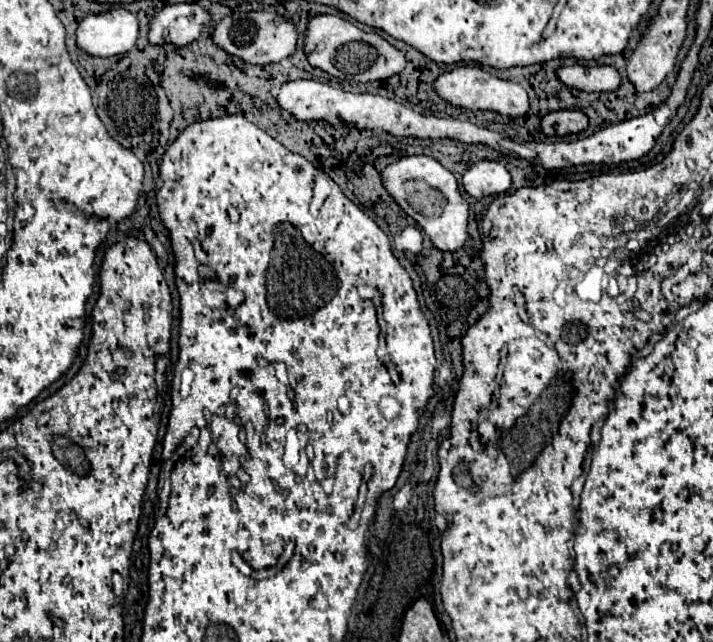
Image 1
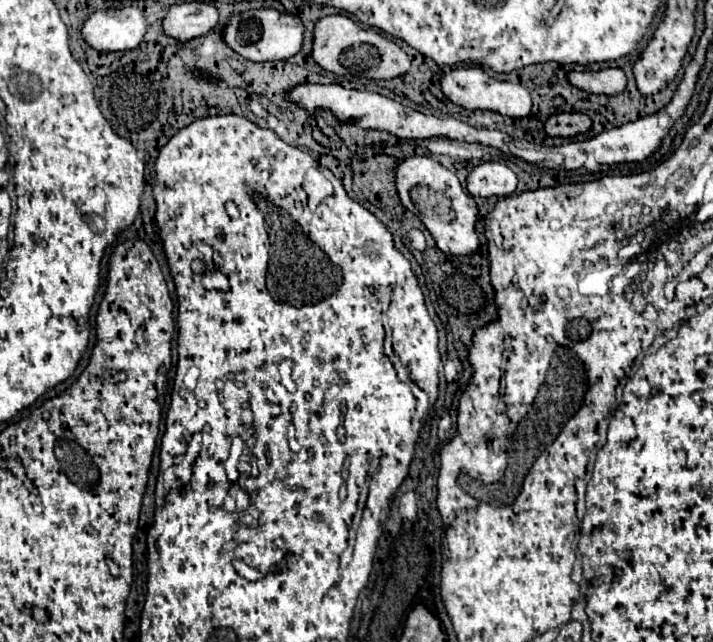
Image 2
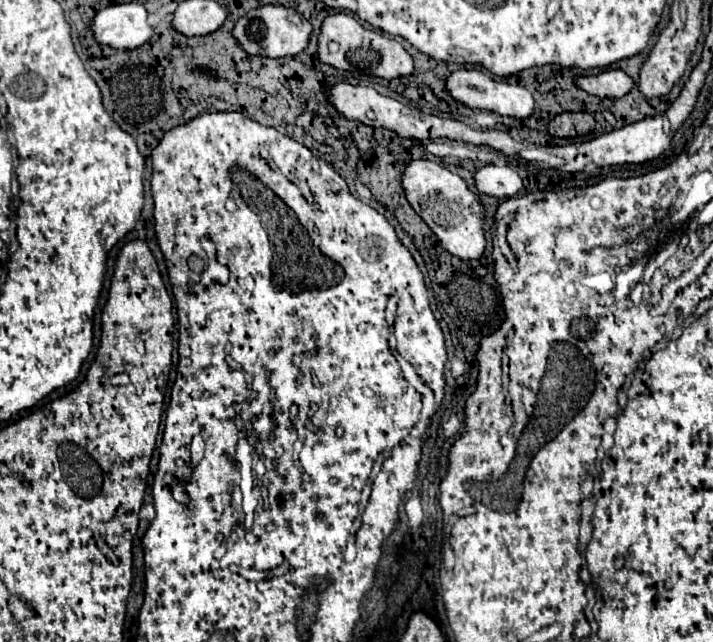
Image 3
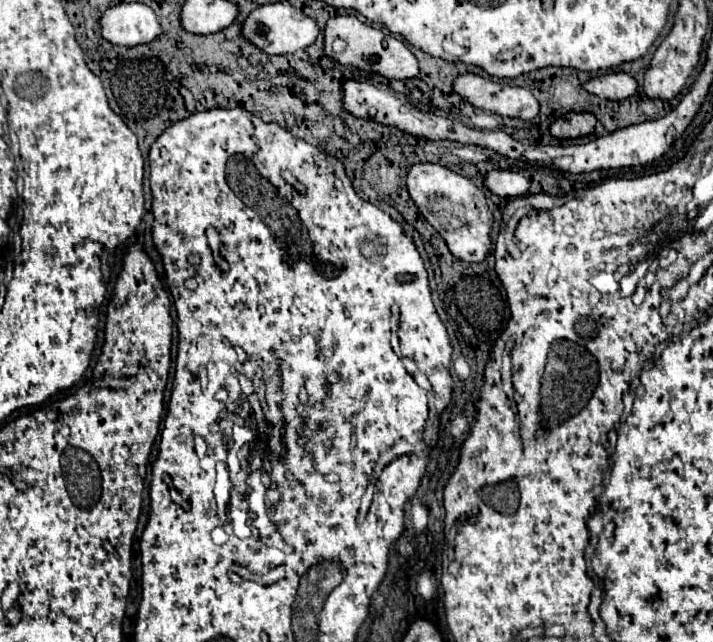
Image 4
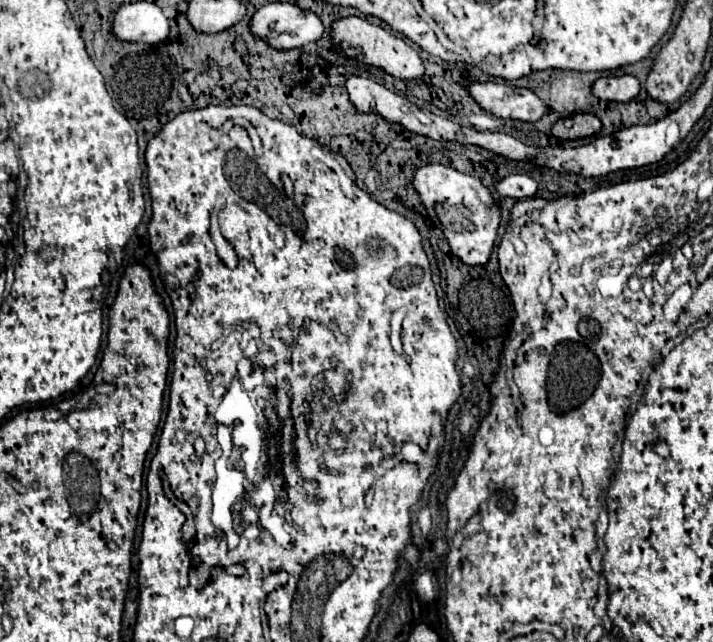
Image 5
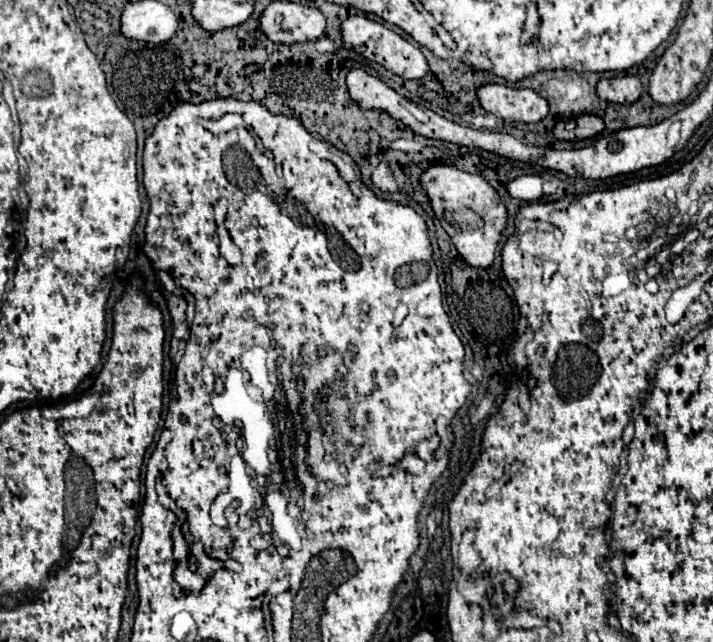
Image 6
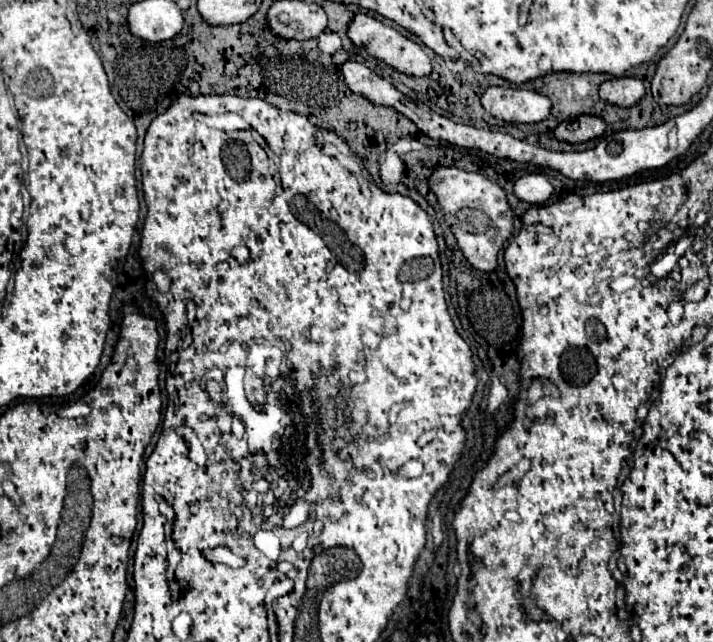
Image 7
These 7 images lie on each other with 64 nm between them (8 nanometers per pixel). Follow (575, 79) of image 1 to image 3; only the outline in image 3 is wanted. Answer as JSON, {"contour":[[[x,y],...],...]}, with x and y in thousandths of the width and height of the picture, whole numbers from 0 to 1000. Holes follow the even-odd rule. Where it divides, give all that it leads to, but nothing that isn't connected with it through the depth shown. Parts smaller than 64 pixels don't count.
{"contour":[[[853,106],[830,118],[811,118],[808,128],[816,128],[811,131],[811,137],[816,137],[819,143],[830,150],[850,150],[850,153],[870,153],[881,146],[881,140],[889,134],[884,118],[867,106]]]}

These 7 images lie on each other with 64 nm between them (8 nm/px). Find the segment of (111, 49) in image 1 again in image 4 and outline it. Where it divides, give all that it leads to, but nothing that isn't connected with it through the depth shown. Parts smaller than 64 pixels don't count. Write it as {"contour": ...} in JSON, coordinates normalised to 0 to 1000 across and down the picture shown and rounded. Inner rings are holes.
{"contour":[[[163,6],[140,25],[143,59],[163,72],[196,72],[224,53],[219,22],[205,6]]]}

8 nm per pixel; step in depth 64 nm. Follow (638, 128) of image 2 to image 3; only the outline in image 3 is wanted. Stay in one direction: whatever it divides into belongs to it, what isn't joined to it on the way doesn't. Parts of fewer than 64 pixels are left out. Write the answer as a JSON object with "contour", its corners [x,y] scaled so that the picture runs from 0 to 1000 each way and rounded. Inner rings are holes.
{"contour":[[[903,184],[898,190],[889,190],[889,193],[881,193],[881,196],[872,196],[867,202],[858,202],[858,206],[850,206],[844,212],[836,212],[825,221],[816,221],[816,224],[797,224],[797,227],[788,227],[788,246],[794,249],[791,252],[791,265],[797,268],[811,268],[822,259],[825,249],[833,249],[839,259],[858,259],[858,255],[900,255],[906,249],[914,249],[920,243],[926,243],[934,231],[937,231],[940,218],[934,218],[934,209],[928,209],[928,187],[926,184]]]}

